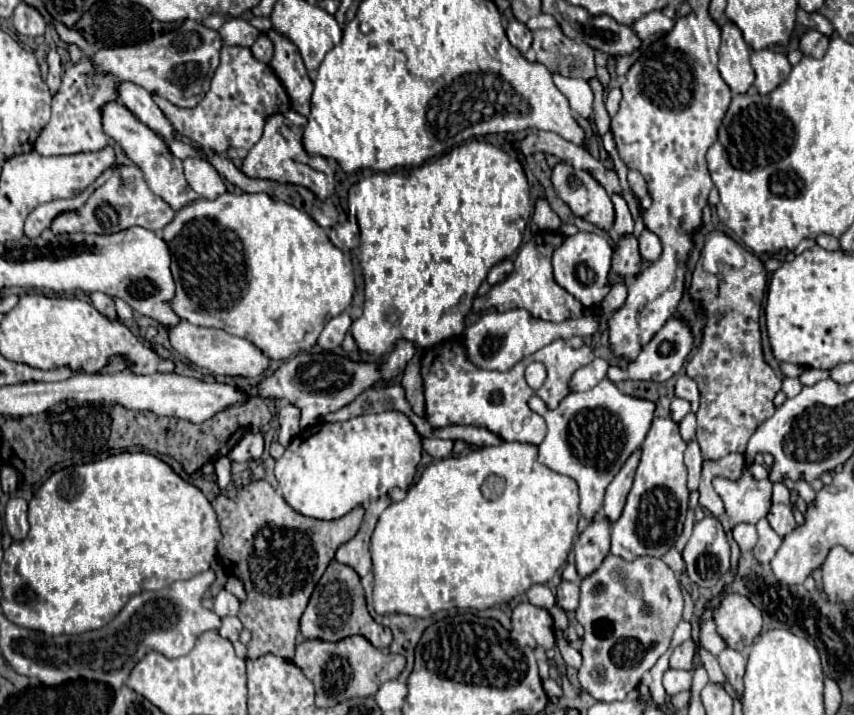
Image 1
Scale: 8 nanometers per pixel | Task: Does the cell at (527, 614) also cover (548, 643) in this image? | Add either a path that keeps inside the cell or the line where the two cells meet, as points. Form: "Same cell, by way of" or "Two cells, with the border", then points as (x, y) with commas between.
Same cell, by way of (538, 627)

